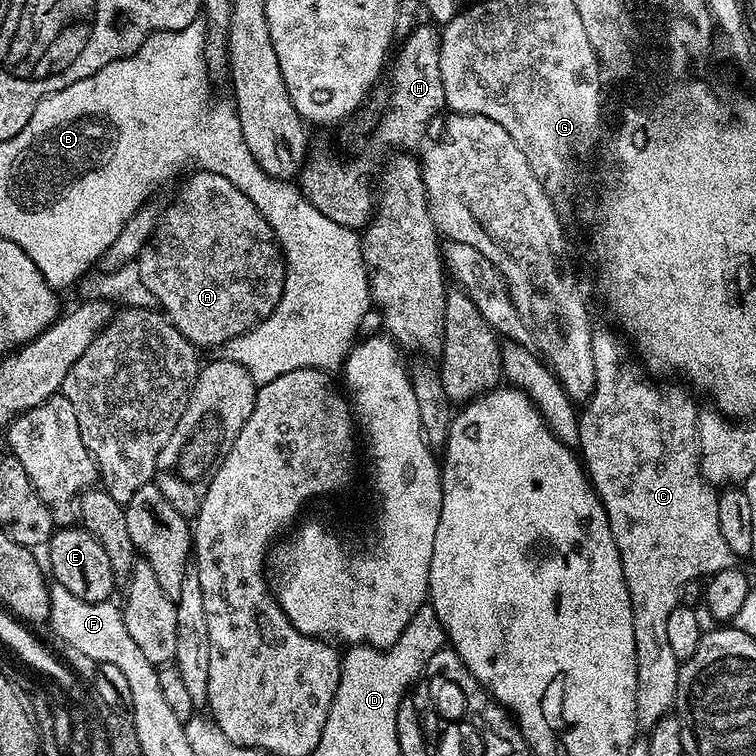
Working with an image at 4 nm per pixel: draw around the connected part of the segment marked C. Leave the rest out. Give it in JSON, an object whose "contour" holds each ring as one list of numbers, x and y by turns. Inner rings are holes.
{"contour":[[597,327,592,334,596,385,591,398,579,413,578,452,586,475,606,510,608,525,618,546,634,618,636,723,651,726,669,715,676,702,681,661,677,660,670,647,666,625,670,614,681,607,682,590,692,580,707,578,714,572,733,567,738,558,734,550,726,546,726,538,722,538,722,526,718,526,717,493,700,473,700,448,696,445,698,404,688,397,689,389,683,383,657,382,650,378,649,373,635,359,628,360,629,345,613,332,608,328]]}

